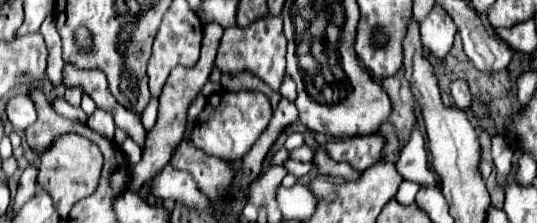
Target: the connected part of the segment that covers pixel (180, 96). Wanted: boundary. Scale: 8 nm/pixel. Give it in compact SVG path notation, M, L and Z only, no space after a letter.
M209 22L205 26L205 32L203 32L203 46L201 46L201 58L197 62L195 68L191 70L183 70L183 68L175 68L169 76L169 80L165 82L163 86L163 92L159 96L159 118L157 118L157 124L155 128L147 134L147 142L145 142L145 148L143 148L143 158L139 164L131 166L131 182L129 182L129 190L139 190L141 184L149 178L153 178L155 174L159 174L159 170L171 160L171 154L175 150L175 146L179 146L181 138L183 138L183 132L185 132L185 124L187 124L187 110L191 106L191 102L197 98L197 94L201 92L201 88L205 86L205 82L209 80L209 72L213 68L213 58L217 54L217 48L219 48L219 40L223 36L223 28L215 22Z

